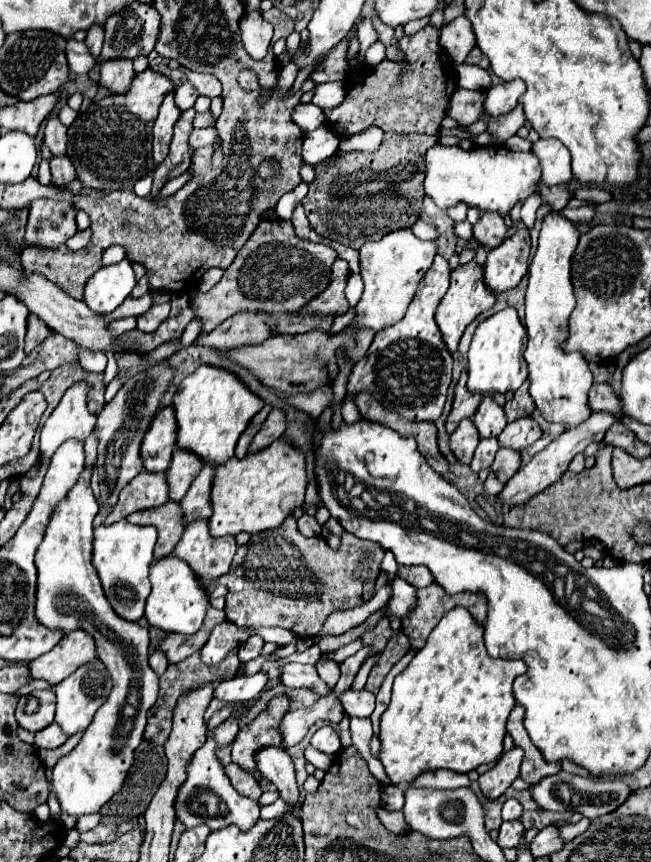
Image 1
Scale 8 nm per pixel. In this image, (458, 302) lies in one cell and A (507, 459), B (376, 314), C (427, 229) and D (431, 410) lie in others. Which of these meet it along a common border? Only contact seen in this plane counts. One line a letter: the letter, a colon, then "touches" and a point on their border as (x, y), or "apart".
A: apart
B: apart
C: apart
D: touches (436, 322)

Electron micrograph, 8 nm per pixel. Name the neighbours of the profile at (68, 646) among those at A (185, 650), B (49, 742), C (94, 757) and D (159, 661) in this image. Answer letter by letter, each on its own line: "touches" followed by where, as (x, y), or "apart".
A: apart
B: apart
C: touches (89, 635)
D: apart

